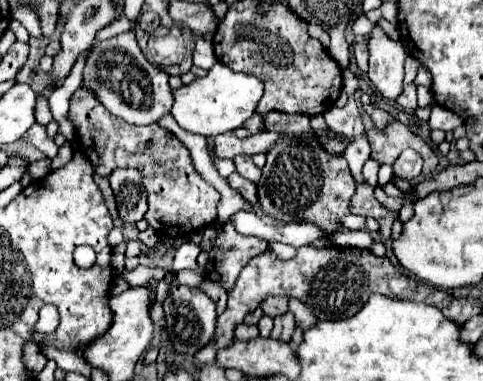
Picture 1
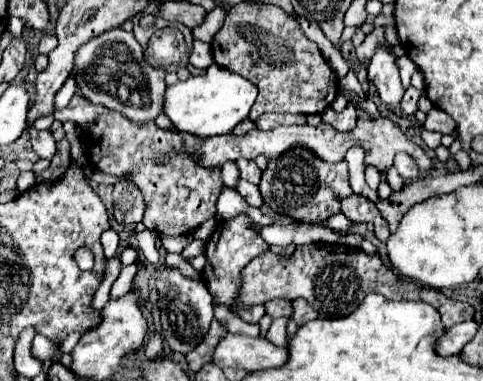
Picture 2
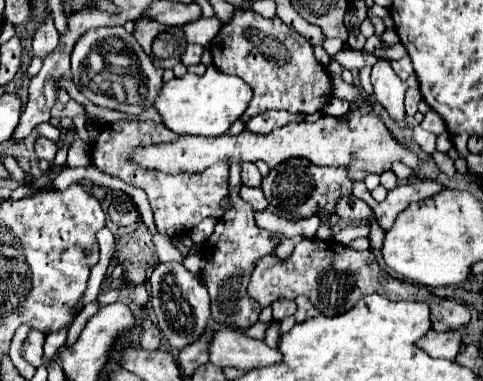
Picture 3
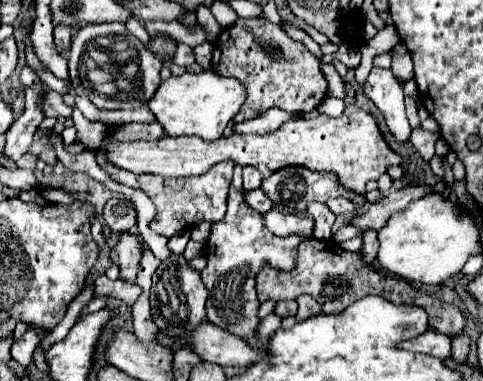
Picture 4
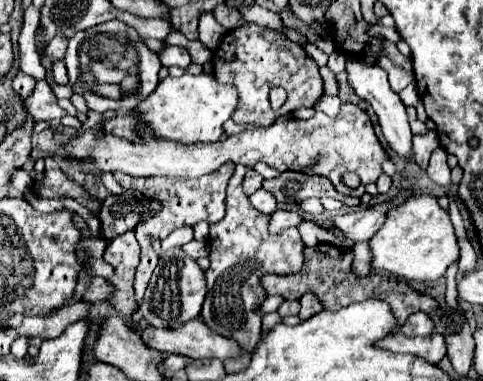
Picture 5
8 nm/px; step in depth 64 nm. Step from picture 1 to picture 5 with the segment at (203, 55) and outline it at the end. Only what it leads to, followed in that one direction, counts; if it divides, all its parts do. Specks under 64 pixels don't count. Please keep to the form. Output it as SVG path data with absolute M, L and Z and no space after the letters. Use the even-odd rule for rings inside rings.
M166 46L164 52L160 54L160 62L164 68L170 68L170 66L180 66L180 68L186 68L192 60L188 56L188 52L180 46Z

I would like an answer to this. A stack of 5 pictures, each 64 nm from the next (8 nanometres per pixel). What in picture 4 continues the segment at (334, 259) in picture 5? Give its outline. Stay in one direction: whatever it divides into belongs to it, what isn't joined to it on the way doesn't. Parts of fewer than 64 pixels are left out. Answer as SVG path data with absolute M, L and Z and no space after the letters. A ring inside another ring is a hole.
M304 240L298 248L298 260L296 260L296 270L292 272L280 272L272 266L264 266L262 272L256 276L256 290L258 298L264 300L296 300L300 294L312 294L316 302L322 306L324 314L336 314L354 304L356 300L368 296L368 294L380 294L392 304L408 304L408 306L420 306L426 310L430 316L430 326L442 334L454 336L460 334L466 318L464 314L452 306L452 304L442 304L438 298L428 296L416 288L412 288L406 280L402 278L388 278L382 272L376 272L372 266L366 266L362 262L362 256L358 252L346 252L342 250L336 242L332 240Z

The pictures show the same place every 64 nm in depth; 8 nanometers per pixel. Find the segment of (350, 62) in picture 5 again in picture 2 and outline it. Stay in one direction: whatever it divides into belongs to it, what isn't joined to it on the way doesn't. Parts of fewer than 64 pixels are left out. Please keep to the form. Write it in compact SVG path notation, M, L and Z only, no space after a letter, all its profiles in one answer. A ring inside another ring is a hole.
M380 46L368 66L368 80L374 82L380 100L384 104L390 104L392 108L400 106L400 100L404 96L404 86L400 82L398 66L394 60L396 56L384 46Z

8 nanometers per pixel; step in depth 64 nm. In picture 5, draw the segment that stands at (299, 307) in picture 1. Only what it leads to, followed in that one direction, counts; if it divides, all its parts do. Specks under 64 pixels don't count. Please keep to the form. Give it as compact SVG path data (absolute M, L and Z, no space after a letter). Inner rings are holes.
M312 292L304 294L304 296L300 298L300 304L302 304L302 308L300 308L300 320L308 320L308 318L314 316L316 312L320 312L320 308L322 308L318 296L312 294Z

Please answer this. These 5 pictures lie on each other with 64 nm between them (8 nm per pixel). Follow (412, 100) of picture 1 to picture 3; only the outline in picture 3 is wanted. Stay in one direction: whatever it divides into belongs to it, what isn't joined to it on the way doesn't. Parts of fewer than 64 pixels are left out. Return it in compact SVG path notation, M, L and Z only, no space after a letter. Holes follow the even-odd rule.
M408 88L406 92L406 114L412 118L418 112L418 102L422 100L418 88Z

